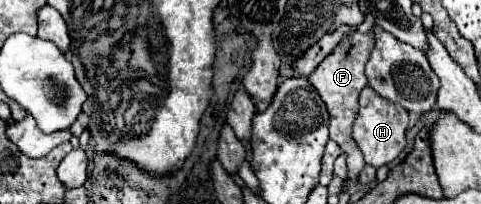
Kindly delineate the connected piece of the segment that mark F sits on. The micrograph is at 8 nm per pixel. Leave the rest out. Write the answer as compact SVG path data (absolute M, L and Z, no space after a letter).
M353 31L349 35L343 35L343 39L339 41L339 45L309 75L309 83L317 89L319 97L327 105L327 111L329 111L329 117L331 117L331 121L329 121L331 139L347 155L347 171L349 171L347 175L353 181L359 177L359 171L365 167L365 161L363 161L361 149L357 147L357 143L351 137L351 127L353 127L353 121L357 117L357 99L359 99L359 93L367 85L365 65L369 59L369 55L371 55L371 51L373 51L373 47L375 47L375 35L373 35L373 31L369 31L369 33Z

